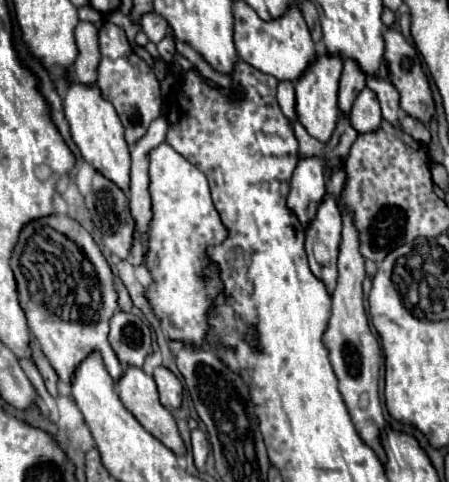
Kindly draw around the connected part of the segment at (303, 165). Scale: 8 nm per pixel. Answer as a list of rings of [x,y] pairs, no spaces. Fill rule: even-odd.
[[[299,159],[293,177],[291,177],[291,193],[287,197],[289,209],[299,217],[303,227],[315,215],[317,203],[325,197],[325,173],[321,171],[321,159]]]

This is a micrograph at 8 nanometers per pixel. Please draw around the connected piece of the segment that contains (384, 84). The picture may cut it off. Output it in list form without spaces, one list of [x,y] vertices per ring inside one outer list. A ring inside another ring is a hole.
[[[367,75],[367,87],[377,93],[381,109],[383,109],[383,119],[387,119],[399,127],[399,115],[401,115],[399,93],[393,87],[393,83],[389,79],[379,77],[379,75]]]

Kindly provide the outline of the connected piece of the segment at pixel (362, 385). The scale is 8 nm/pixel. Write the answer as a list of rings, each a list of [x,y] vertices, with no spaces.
[[[341,211],[343,219],[343,231],[341,231],[341,245],[339,245],[339,259],[337,259],[337,287],[331,295],[331,317],[329,325],[325,329],[323,341],[329,349],[331,365],[335,369],[335,375],[339,379],[339,391],[343,395],[343,401],[351,413],[351,419],[363,437],[367,445],[371,445],[379,459],[385,463],[385,453],[381,451],[379,435],[381,429],[385,427],[381,403],[379,403],[379,393],[377,393],[377,381],[379,381],[379,343],[373,337],[367,321],[367,313],[363,307],[363,291],[361,283],[365,279],[365,259],[359,253],[359,235],[357,227],[353,227],[353,215],[345,215]]]

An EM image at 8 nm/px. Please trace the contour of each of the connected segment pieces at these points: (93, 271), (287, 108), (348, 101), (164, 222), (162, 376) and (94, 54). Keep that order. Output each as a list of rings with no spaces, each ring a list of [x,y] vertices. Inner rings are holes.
[[[49,215],[37,221],[31,221],[25,225],[25,229],[19,235],[19,241],[15,245],[13,257],[11,257],[11,269],[17,279],[19,299],[21,307],[27,315],[27,323],[31,329],[31,335],[39,341],[43,355],[49,359],[51,367],[59,375],[59,379],[67,385],[71,385],[73,375],[77,371],[77,365],[89,357],[91,353],[99,353],[103,359],[105,369],[117,383],[121,375],[125,373],[123,365],[119,363],[117,355],[113,355],[113,349],[109,347],[109,319],[119,309],[117,305],[117,289],[115,279],[111,273],[111,267],[107,259],[103,257],[101,249],[93,241],[93,237],[71,217],[63,215]]]
[[[281,81],[281,83],[279,83],[277,101],[279,101],[279,107],[281,107],[281,111],[283,111],[283,115],[285,115],[287,119],[291,119],[291,121],[297,119],[294,83],[291,81]]]
[[[345,59],[339,81],[339,109],[343,113],[351,111],[353,99],[359,95],[363,87],[365,87],[365,73],[361,71],[359,63],[355,59]]]
[[[161,143],[149,153],[149,179],[153,221],[145,265],[153,281],[147,287],[147,297],[153,305],[153,313],[171,339],[203,345],[207,307],[211,299],[221,293],[217,269],[209,263],[205,247],[221,243],[227,237],[227,229],[213,207],[205,175],[169,143]]]
[[[157,367],[155,373],[153,373],[153,379],[155,379],[157,387],[159,387],[161,403],[163,403],[167,409],[179,407],[179,405],[181,405],[181,393],[183,393],[181,381],[179,381],[167,367]]]
[[[79,21],[75,27],[75,41],[77,41],[77,59],[73,63],[73,77],[81,83],[95,83],[97,81],[97,63],[101,59],[99,43],[97,43],[97,27],[87,21]]]

